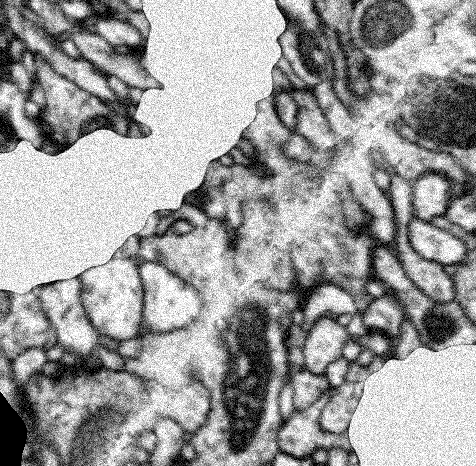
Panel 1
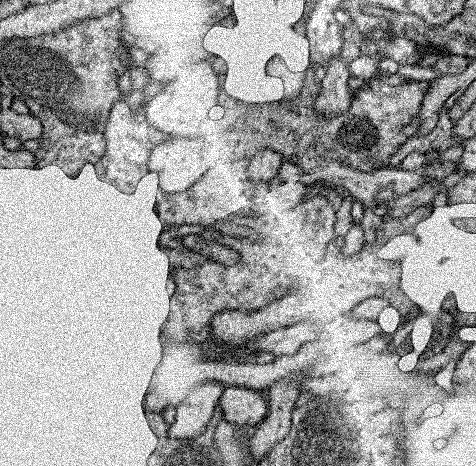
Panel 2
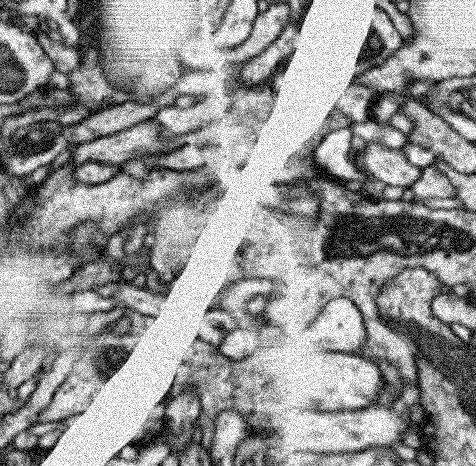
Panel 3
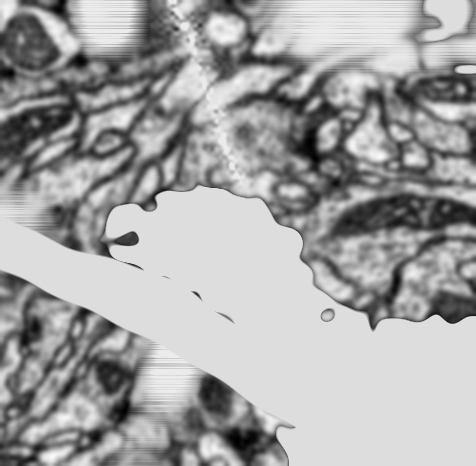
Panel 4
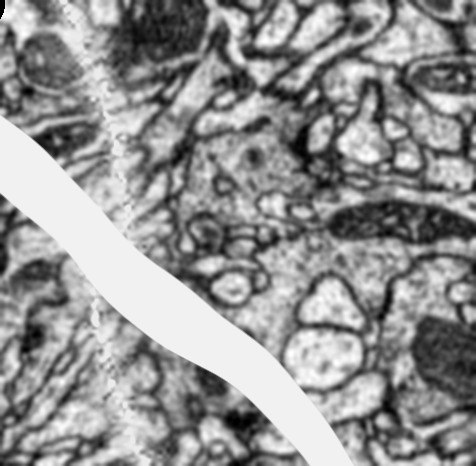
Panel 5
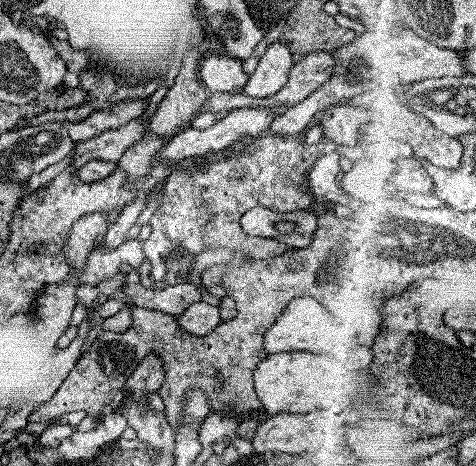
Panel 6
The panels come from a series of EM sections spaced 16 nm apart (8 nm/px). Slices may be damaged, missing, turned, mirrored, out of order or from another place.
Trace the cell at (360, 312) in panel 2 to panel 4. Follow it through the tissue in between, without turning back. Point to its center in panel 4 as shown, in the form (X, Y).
(110, 142)

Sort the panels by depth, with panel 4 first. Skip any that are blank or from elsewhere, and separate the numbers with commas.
4, 5, 6, 1, 3, 2

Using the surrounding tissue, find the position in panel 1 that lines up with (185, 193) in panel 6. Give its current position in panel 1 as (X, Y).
(298, 181)

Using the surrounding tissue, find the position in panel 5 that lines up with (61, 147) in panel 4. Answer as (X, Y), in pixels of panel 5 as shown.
(83, 166)

